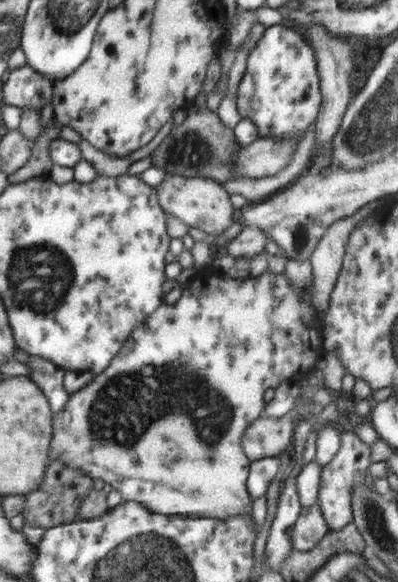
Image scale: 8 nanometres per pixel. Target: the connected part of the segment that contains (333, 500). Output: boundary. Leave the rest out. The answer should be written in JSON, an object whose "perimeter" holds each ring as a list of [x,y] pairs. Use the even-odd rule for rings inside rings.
{"perimeter":[[[350,431],[342,432],[338,452],[332,456],[330,462],[321,467],[319,474],[317,499],[322,512],[321,516],[329,530],[342,529],[352,522],[352,489],[358,485],[356,482],[360,482],[364,478],[364,472],[366,472],[368,464],[370,464],[368,446],[354,433]]]}

